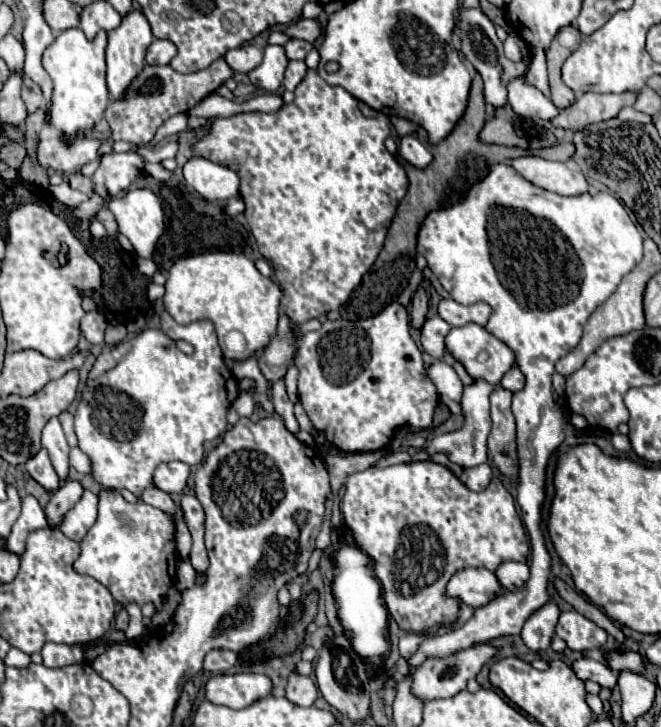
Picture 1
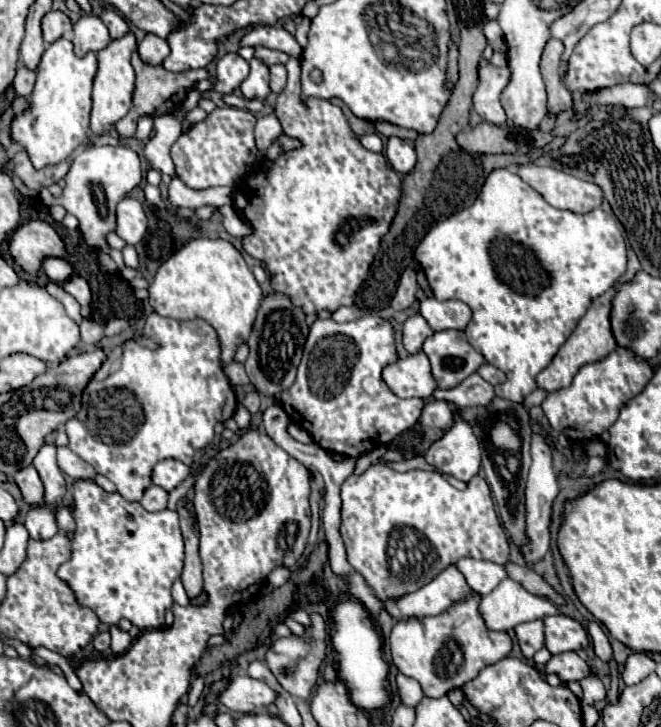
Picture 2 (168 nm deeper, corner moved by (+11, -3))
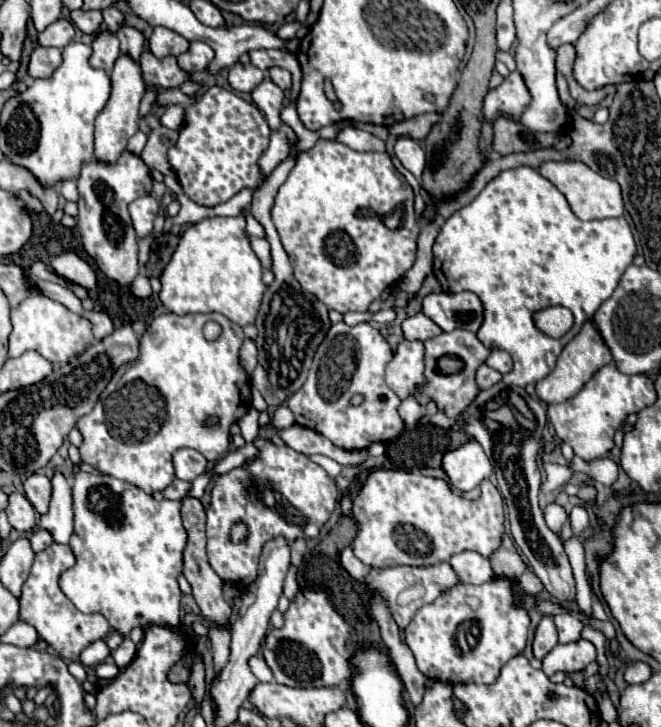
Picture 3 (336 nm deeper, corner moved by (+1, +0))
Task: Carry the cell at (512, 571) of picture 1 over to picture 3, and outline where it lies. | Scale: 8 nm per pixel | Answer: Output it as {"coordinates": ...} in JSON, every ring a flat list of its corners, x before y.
{"coordinates":[[471,550,451,556,449,564,455,568,463,584,483,584,497,578,491,568,491,562,485,556,479,556,477,552]]}

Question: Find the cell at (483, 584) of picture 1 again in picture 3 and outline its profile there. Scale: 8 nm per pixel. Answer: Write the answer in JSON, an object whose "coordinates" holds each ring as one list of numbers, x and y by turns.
{"coordinates":[[447,562,431,568,383,568,383,570,371,568,367,580,371,588,379,590,387,598,387,606,395,616,395,622,399,628,405,628,409,624,417,608,421,608,423,604,431,604,437,596,441,596,445,590,453,588,459,582,455,570]]}

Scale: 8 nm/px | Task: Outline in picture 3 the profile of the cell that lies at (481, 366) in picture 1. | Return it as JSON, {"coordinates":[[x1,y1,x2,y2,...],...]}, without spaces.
{"coordinates":[[463,328,443,332,431,340,425,340,425,348,427,348,425,372,429,382,427,388,423,388,419,396,415,396,415,400,421,404,433,400,441,412,445,412,449,418,457,418,463,412,463,408,467,408,467,404,471,404,471,400,479,394,479,388,475,384,475,372,487,360,491,350,485,348,473,332]]}

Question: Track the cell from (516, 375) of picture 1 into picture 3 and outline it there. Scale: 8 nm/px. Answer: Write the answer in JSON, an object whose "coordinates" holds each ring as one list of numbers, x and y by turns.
{"coordinates":[[493,350,491,356,485,360,485,364,491,366,491,368,495,368,495,370,501,372,501,374,511,372,511,368,513,368,513,360,511,360,511,356,509,356,507,352,503,352,503,350]]}

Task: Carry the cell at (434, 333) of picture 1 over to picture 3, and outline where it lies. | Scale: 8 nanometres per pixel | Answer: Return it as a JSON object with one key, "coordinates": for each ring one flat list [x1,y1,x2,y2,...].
{"coordinates":[[417,312,415,316,405,318,403,324,401,324,401,328,403,328,403,334,405,334,407,340,421,340,421,342,425,342,425,340,429,340,429,338,433,338,433,336,439,336,439,334,443,332,443,330,441,330,431,318,427,318,423,312]]}

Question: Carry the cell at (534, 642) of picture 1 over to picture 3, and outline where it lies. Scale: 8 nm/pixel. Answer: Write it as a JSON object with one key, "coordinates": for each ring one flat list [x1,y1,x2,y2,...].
{"coordinates":[[543,616,541,622,537,624,537,630,535,630,535,640,533,640,533,654,535,658,545,658,553,646,557,646,557,630,555,630,555,624,553,624,553,618,549,616]]}

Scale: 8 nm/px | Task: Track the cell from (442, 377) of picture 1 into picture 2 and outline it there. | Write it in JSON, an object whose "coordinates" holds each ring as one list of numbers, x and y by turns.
{"coordinates":[[423,351,409,355,405,359,397,359,383,369,383,379,387,387,401,399,421,397,427,399,437,389,437,383,431,375,429,359]]}

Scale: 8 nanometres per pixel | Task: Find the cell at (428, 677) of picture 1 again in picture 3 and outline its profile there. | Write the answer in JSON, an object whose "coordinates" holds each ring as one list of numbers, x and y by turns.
{"coordinates":[[495,578,479,586,457,584,433,604,419,608,405,628,405,644,413,652,417,668,437,682,493,684,499,668,521,654,527,640,529,614,515,608,513,584,507,578]]}

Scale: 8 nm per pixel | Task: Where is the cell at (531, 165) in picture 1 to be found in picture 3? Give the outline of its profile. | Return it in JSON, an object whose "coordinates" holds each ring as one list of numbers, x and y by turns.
{"coordinates":[[543,162,539,166,539,174,547,178,569,202,571,210,581,220,595,220,595,218,617,218,623,214,623,200,621,188,615,180,599,176,591,168,581,162]]}

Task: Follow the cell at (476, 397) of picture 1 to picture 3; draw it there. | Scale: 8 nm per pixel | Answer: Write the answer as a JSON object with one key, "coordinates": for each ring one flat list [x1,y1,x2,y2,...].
{"coordinates":[[467,440,459,448,445,452,441,466,447,472,451,486,461,492,473,490,493,472,493,466,477,440]]}

